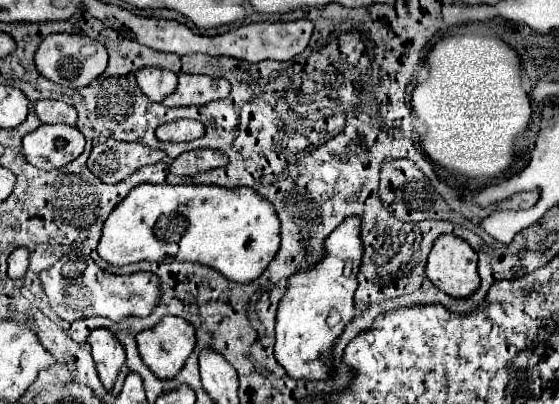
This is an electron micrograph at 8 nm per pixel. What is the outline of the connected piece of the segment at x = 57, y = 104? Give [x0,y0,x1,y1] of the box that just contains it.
[33,100,77,124]

